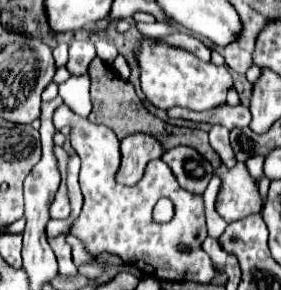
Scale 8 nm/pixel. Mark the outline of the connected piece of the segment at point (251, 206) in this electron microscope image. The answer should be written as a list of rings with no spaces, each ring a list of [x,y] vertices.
[[[236,163],[232,169],[220,167],[216,175],[222,175],[222,187],[216,197],[216,211],[228,221],[240,221],[246,215],[260,213],[262,201],[258,195],[258,183],[250,177],[244,163]]]

